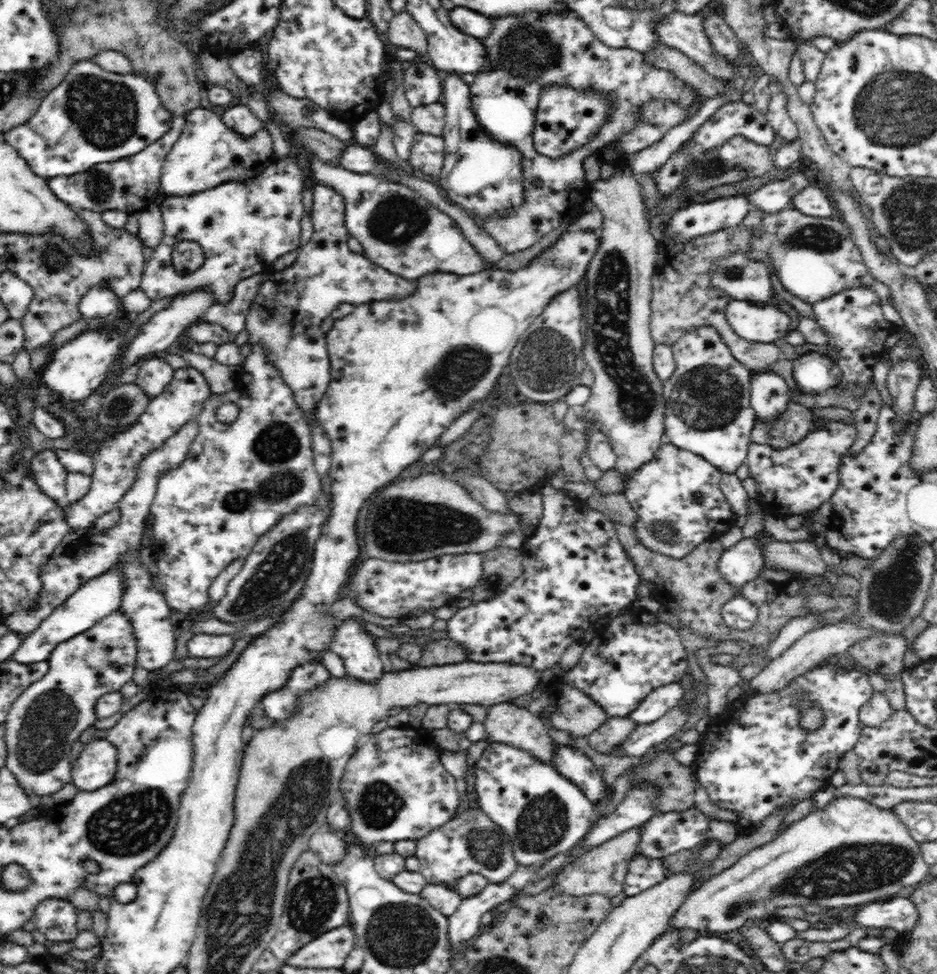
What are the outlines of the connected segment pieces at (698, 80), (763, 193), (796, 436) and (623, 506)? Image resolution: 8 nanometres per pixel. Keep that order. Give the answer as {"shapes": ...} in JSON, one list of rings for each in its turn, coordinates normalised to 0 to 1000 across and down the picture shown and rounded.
{"shapes":[[[[704,42],[695,52],[689,52],[686,59],[696,70],[715,73],[730,86],[740,90],[742,94],[749,95],[756,102],[776,93],[777,87],[764,82],[724,50],[704,44]]],[[[848,178],[838,185],[822,186],[806,197],[796,199],[799,216],[810,216],[813,221],[843,214],[846,203],[864,191],[856,178]]],[[[846,411],[835,428],[827,433],[815,434],[807,431],[806,440],[801,445],[803,455],[819,457],[828,462],[841,461],[862,450],[868,429],[862,418]]],[[[649,507],[646,509],[630,509],[624,518],[634,524],[640,525],[644,529],[649,530],[653,535],[656,533],[666,539],[676,540],[681,534],[681,527],[674,523],[674,518],[667,511],[666,507]]]]}

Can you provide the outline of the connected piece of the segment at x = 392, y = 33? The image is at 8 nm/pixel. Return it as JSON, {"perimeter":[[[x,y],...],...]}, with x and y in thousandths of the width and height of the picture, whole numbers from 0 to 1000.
{"perimeter":[[[434,11],[423,14],[417,20],[411,38],[413,44],[441,51],[448,60],[455,59],[456,35]]]}

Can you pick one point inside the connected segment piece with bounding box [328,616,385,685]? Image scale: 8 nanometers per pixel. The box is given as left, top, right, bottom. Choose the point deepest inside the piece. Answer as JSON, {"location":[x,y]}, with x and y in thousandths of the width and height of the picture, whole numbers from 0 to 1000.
{"location":[379,662]}

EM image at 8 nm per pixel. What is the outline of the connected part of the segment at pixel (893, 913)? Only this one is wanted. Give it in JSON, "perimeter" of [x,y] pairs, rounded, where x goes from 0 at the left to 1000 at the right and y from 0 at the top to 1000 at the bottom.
{"perimeter":[[[964,921],[925,927],[920,934],[910,936],[914,953],[952,953],[959,959],[979,949],[980,937],[975,928]]]}

